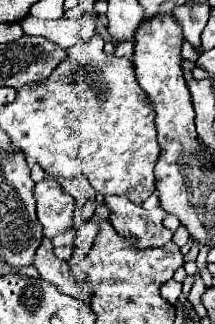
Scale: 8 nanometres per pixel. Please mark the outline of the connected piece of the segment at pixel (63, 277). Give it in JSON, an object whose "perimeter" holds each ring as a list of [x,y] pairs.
{"perimeter":[[[44,238],[42,244],[38,246],[32,264],[38,268],[40,276],[44,280],[48,280],[48,282],[54,282],[54,286],[58,286],[58,290],[62,290],[62,292],[78,298],[80,302],[86,302],[86,306],[90,304],[90,294],[92,294],[90,286],[86,286],[86,284],[82,286],[74,278],[74,274],[70,272],[68,264],[64,260],[60,260],[60,258],[54,256],[52,242],[48,238]]]}

